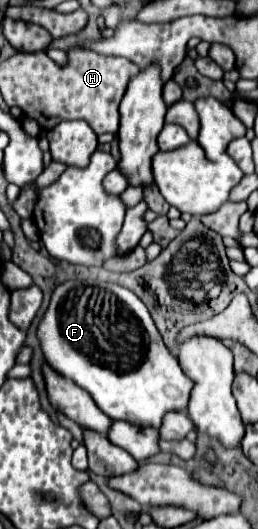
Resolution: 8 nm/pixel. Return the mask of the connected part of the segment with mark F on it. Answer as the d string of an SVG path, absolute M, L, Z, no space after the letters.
M101 280L59 284L37 326L37 338L47 364L87 390L113 420L159 428L165 412L187 408L193 382L163 344L147 306L119 284Z

